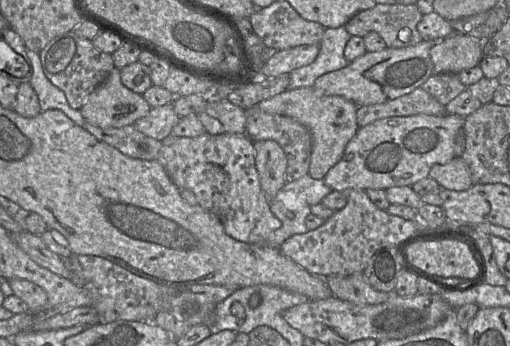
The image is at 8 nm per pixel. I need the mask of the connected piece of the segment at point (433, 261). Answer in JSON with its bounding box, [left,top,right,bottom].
[407,240,481,281]

